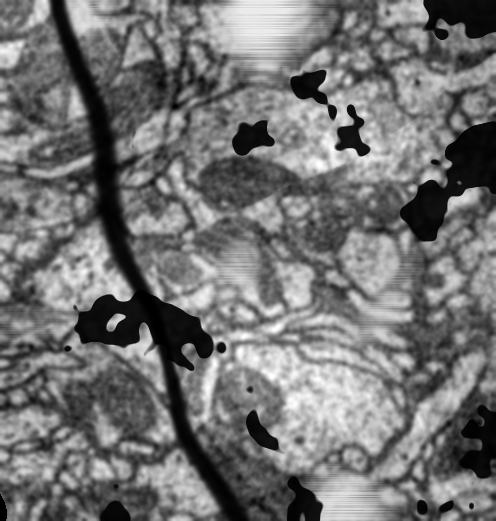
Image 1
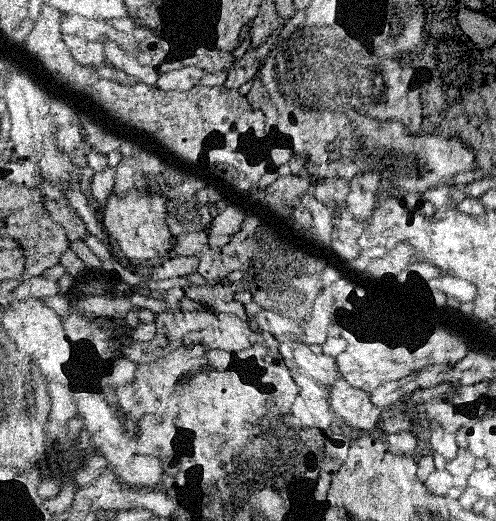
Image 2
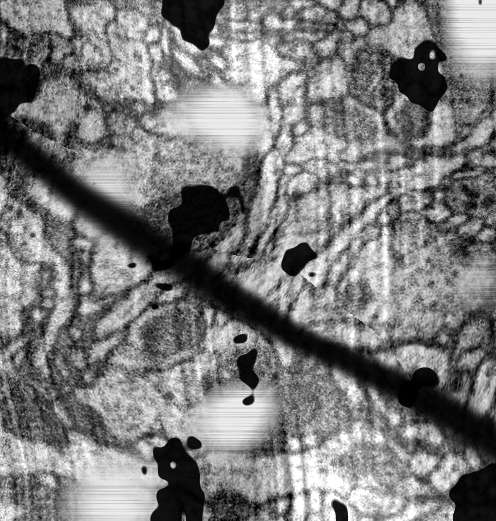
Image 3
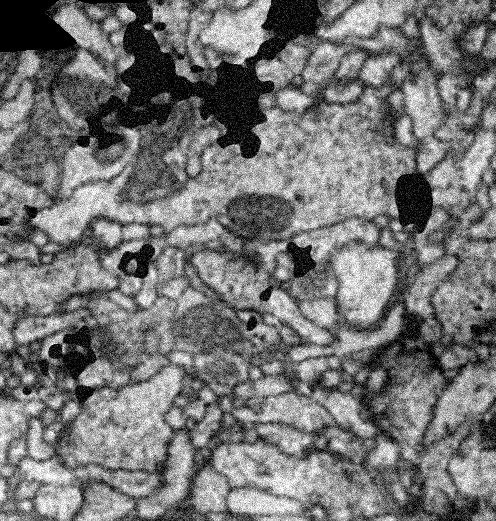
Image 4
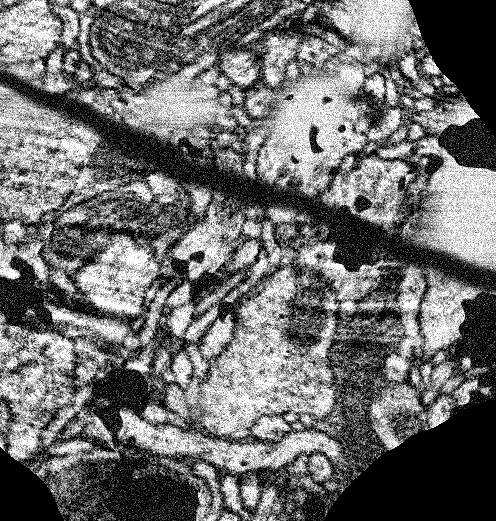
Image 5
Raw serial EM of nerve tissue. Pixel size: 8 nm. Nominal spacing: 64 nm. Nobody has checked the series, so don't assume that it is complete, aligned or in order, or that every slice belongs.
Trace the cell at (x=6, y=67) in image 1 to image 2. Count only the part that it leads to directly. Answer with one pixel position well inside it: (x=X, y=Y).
(x=480, y=28)

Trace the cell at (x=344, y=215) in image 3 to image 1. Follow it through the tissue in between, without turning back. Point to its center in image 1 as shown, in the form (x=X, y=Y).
(x=146, y=216)

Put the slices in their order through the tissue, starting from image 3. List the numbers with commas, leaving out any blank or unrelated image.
3, 1, 5, 2, 4

